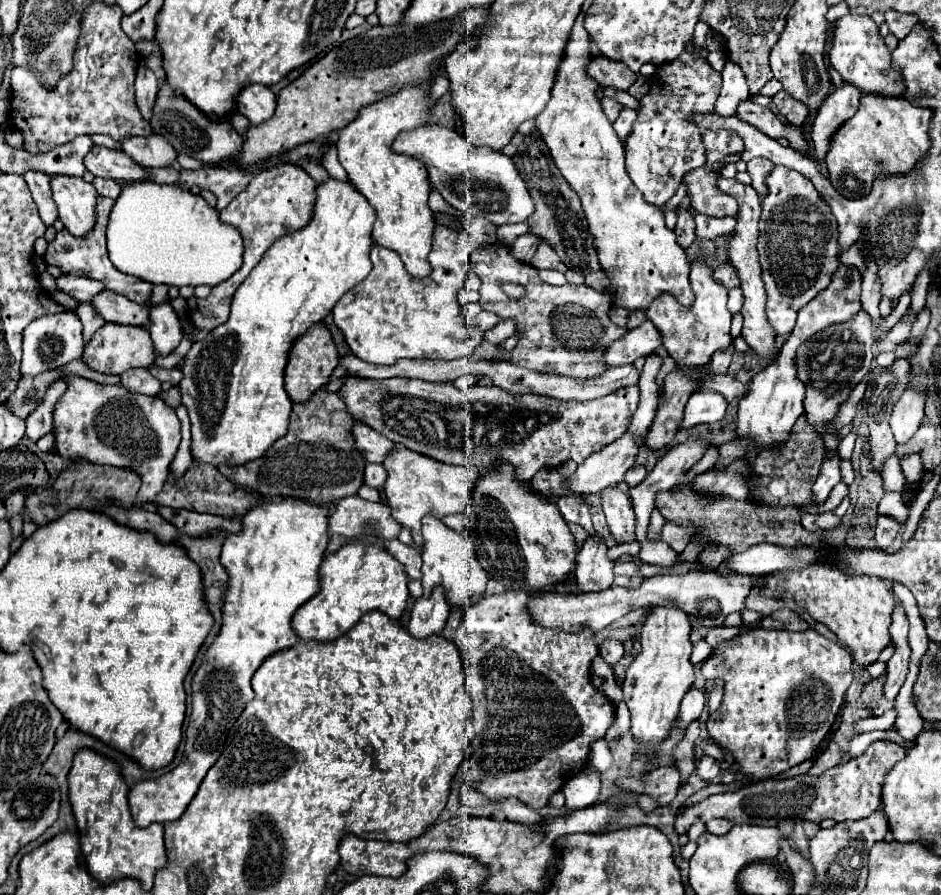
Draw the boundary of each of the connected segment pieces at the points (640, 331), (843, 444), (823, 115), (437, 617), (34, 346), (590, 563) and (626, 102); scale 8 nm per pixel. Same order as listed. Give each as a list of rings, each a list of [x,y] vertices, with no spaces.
[[[646,320],[620,340],[614,340],[604,348],[604,364],[610,368],[634,364],[638,358],[652,354],[660,344],[662,344],[660,332],[654,328],[650,320]]]
[[[850,432],[839,444],[838,453],[839,455],[847,460],[850,460],[854,450],[857,433]]]
[[[844,82],[842,88],[836,88],[834,94],[830,94],[820,112],[816,114],[814,122],[812,122],[812,144],[814,144],[814,158],[818,162],[818,170],[824,178],[830,178],[828,168],[824,166],[824,154],[828,152],[828,142],[832,140],[832,134],[844,124],[848,122],[848,118],[852,118],[852,114],[856,114],[860,106],[860,90],[850,86],[848,82]]]
[[[436,586],[432,590],[430,598],[420,596],[414,602],[414,608],[410,612],[408,632],[418,640],[438,636],[448,620],[448,614],[450,614],[450,608],[446,602],[446,594],[440,586]]]
[[[74,312],[40,316],[26,326],[22,346],[24,346],[24,354],[22,354],[22,362],[20,362],[20,374],[22,376],[36,376],[40,372],[54,370],[54,368],[64,366],[64,364],[82,356],[82,352],[84,352],[82,322]]]
[[[588,538],[578,552],[576,592],[602,592],[612,586],[614,562],[606,558],[608,548],[600,538]]]
[[[602,88],[604,90],[604,96],[608,98],[614,98],[616,102],[620,102],[624,108],[630,108],[630,110],[638,110],[640,108],[640,100],[632,98],[628,92],[620,92],[616,88]]]

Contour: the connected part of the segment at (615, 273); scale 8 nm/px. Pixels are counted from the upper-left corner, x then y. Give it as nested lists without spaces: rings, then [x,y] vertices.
[[[584,14],[576,18],[572,34],[568,34],[564,62],[560,62],[560,70],[556,72],[556,86],[552,88],[546,108],[536,118],[536,128],[554,164],[582,202],[588,230],[594,236],[598,262],[612,284],[612,302],[628,312],[646,312],[654,298],[672,294],[688,308],[692,304],[688,256],[676,242],[676,234],[666,228],[662,210],[646,204],[626,172],[624,144],[618,140],[616,130],[600,108],[596,96],[598,82],[586,72],[592,52],[582,18]]]

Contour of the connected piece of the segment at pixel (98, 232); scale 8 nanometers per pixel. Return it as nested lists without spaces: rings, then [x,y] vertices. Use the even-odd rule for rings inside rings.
[[[98,196],[98,206],[96,206],[98,220],[96,220],[94,230],[86,238],[74,238],[72,234],[68,234],[68,230],[58,232],[58,236],[48,244],[44,260],[50,266],[58,266],[64,274],[76,274],[76,276],[86,276],[86,278],[92,278],[92,280],[100,280],[100,282],[106,284],[108,290],[112,290],[116,294],[122,294],[122,296],[126,296],[132,302],[146,304],[150,294],[152,294],[154,284],[148,284],[148,282],[142,282],[140,278],[134,278],[134,276],[118,272],[112,266],[110,258],[108,258],[108,252],[106,252],[106,224],[108,224],[108,214],[110,214],[112,206],[114,206],[112,198]]]

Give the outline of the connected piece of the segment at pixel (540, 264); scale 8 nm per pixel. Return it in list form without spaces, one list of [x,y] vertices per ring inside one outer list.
[[[542,242],[542,244],[538,246],[536,254],[534,254],[534,258],[532,258],[532,266],[538,268],[538,270],[542,270],[542,268],[558,270],[558,272],[566,272],[567,270],[567,267],[560,262],[558,254],[552,250],[552,246],[546,244],[546,242]]]

